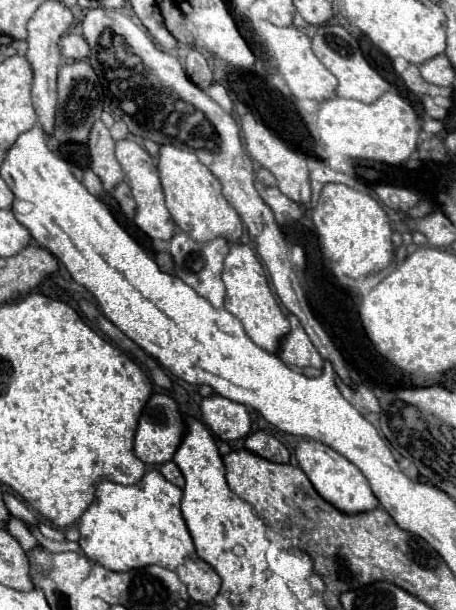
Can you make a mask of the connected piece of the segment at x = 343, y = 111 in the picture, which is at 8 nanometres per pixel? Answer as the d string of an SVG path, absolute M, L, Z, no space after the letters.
M386 92L374 104L346 100L340 96L324 100L318 108L318 132L326 146L344 156L398 166L416 152L422 126L406 98L398 92Z

